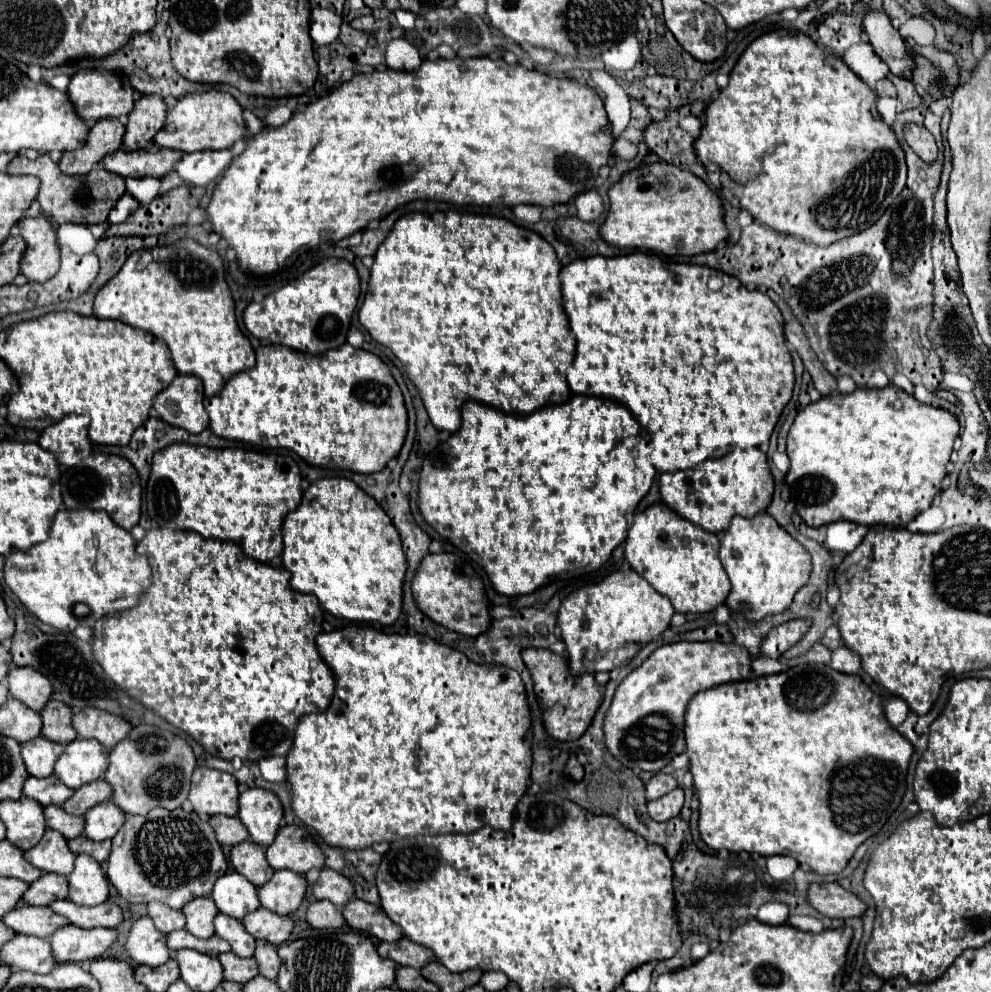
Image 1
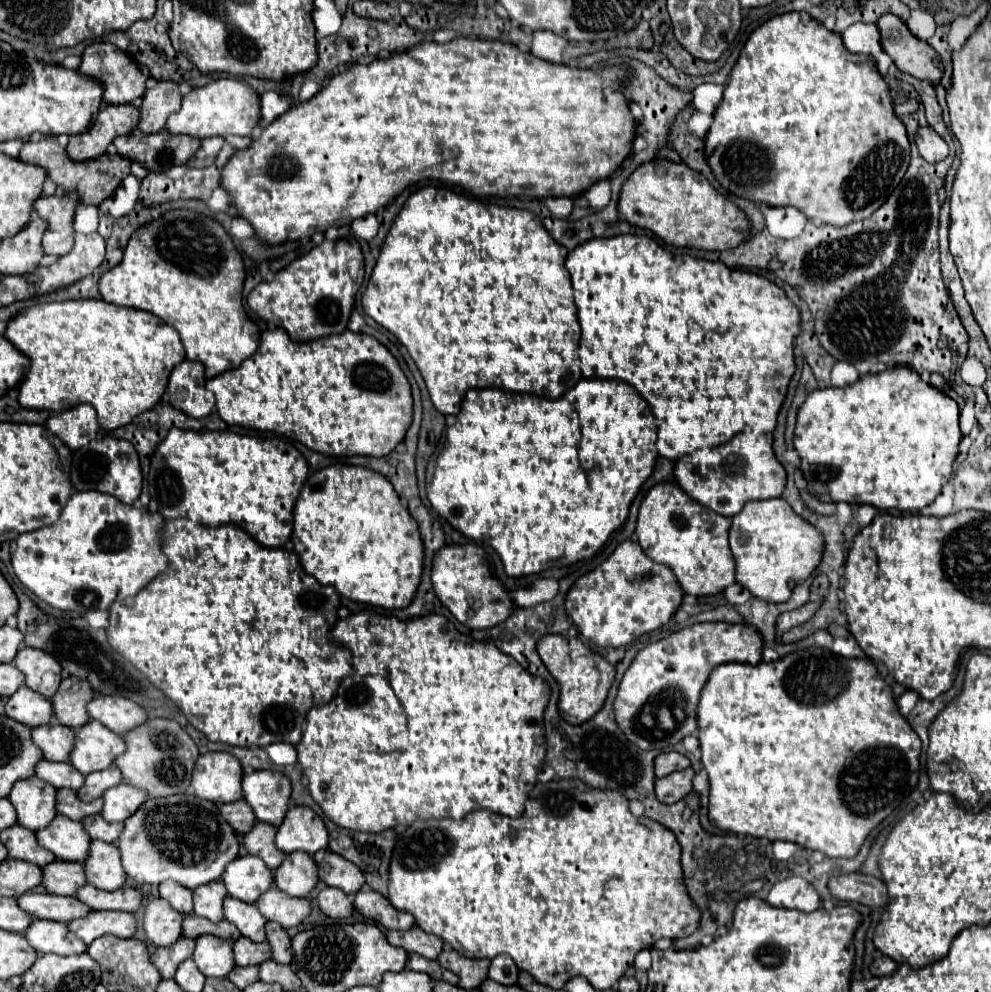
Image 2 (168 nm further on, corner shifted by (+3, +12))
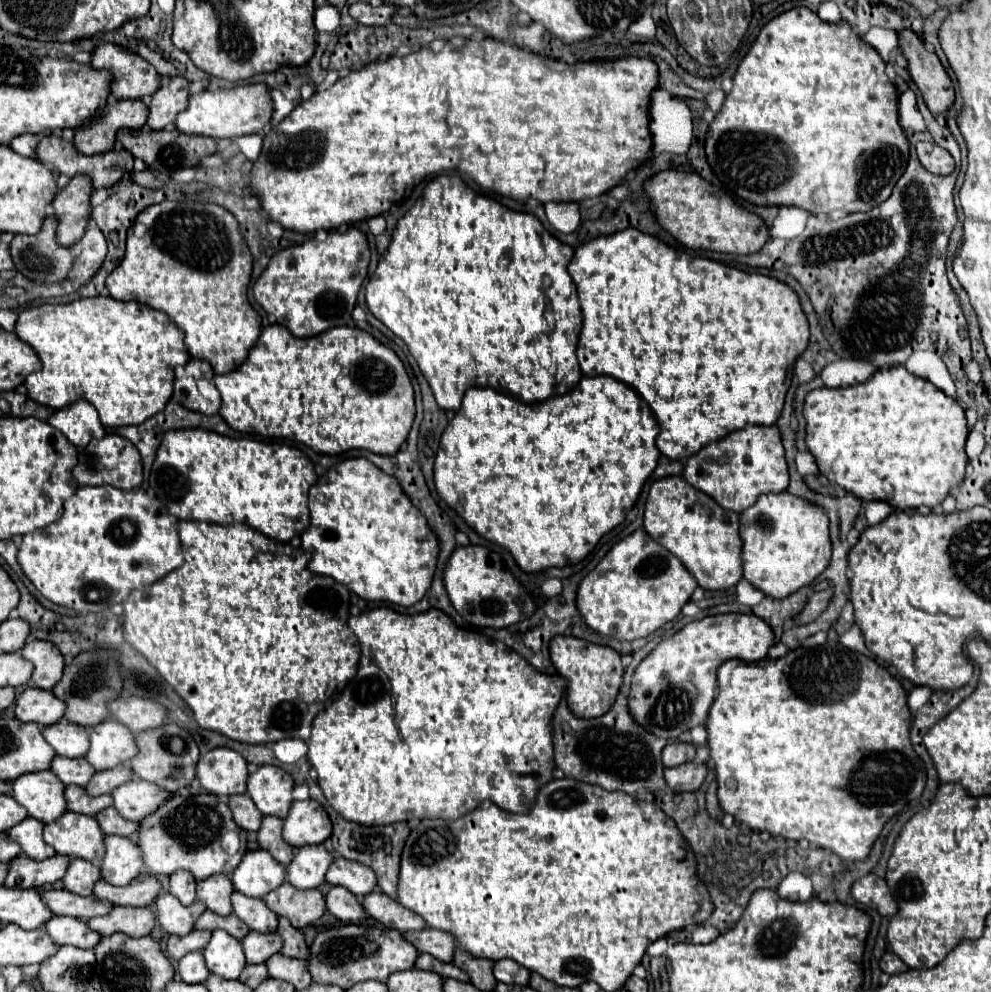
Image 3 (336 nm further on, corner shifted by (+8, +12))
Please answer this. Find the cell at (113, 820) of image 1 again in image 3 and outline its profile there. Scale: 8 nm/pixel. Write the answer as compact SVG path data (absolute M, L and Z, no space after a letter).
M129 780L123 786L111 792L113 808L125 820L141 820L141 816L151 814L157 806L167 800L169 792L145 782L145 780Z

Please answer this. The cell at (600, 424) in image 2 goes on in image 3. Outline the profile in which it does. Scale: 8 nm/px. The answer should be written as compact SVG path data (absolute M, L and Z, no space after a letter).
M583 376L579 380L579 384L575 388L571 388L569 392L565 392L563 396L553 396L549 400L537 402L537 404L517 404L515 400L511 400L509 396L493 390L493 388L469 388L465 392L461 410L455 414L455 418L449 422L449 426L443 430L441 434L441 444L435 456L435 488L437 494L441 496L441 500L449 506L455 508L465 522L475 528L475 532L479 536L483 536L489 542L495 542L499 546L503 546L505 550L509 550L509 554L515 558L517 566L523 572L539 572L551 566L567 566L567 564L575 564L579 560L583 560L593 548L595 544L601 540L601 536L605 534L605 530L613 530L617 524L621 524L625 520L625 514L633 508L645 480L651 476L651 472L657 466L657 458L659 458L659 450L655 446L655 438L659 434L659 426L657 420L651 412L651 408L645 404L645 400L641 400L641 396L627 384L611 378L611 376Z

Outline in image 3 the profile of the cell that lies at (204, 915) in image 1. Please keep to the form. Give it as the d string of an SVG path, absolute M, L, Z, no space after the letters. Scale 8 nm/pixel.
M225 874L209 876L207 880L197 882L197 902L203 902L207 910L219 916L231 914L231 900L229 900L231 892L233 884Z

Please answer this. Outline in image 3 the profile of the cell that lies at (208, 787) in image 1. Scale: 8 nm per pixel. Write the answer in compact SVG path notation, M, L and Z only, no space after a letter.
M213 748L197 762L197 780L201 788L217 798L245 794L247 762L241 754L229 748Z

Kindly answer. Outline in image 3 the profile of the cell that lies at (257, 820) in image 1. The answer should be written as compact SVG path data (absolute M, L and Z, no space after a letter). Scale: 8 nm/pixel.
M259 766L247 778L247 794L265 816L285 818L291 808L293 778L277 766Z

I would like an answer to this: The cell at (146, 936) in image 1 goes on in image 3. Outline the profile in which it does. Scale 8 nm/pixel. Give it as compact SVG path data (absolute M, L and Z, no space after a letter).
M161 894L155 902L155 908L157 908L157 924L169 936L189 934L193 930L193 922L205 912L205 906L201 902L183 906L171 894Z

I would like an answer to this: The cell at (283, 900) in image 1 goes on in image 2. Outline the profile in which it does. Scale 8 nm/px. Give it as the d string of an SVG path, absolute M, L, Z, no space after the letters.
M294 852L284 858L282 866L274 872L274 884L290 896L304 898L318 884L318 866L306 852Z

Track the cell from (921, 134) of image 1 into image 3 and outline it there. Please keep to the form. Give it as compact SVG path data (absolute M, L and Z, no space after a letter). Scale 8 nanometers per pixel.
M917 142L917 156L929 172L941 174L941 176L951 174L955 164L953 156L935 142Z

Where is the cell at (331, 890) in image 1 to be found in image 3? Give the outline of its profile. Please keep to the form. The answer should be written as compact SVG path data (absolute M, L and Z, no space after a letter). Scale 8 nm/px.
M341 856L333 860L333 864L327 870L325 880L333 886L345 886L349 892L353 892L359 898L377 888L377 878L371 868L345 860Z

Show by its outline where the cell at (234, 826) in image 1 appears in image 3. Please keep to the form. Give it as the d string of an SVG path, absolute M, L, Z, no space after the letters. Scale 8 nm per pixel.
M229 796L229 808L233 812L233 820L237 822L239 828L243 830L251 830L257 832L261 826L261 818L263 814L257 812L253 800L249 800L249 796Z

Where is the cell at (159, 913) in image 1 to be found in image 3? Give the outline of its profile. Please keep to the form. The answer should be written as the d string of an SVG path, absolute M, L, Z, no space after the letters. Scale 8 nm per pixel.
M177 870L169 878L169 894L173 894L181 904L189 906L195 902L195 880L187 870Z

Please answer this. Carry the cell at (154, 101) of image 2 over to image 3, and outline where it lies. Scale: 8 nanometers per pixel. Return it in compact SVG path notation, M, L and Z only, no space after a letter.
M173 76L169 84L161 86L151 96L147 128L163 130L169 124L173 124L177 112L187 108L187 98L189 98L189 82L181 76Z

